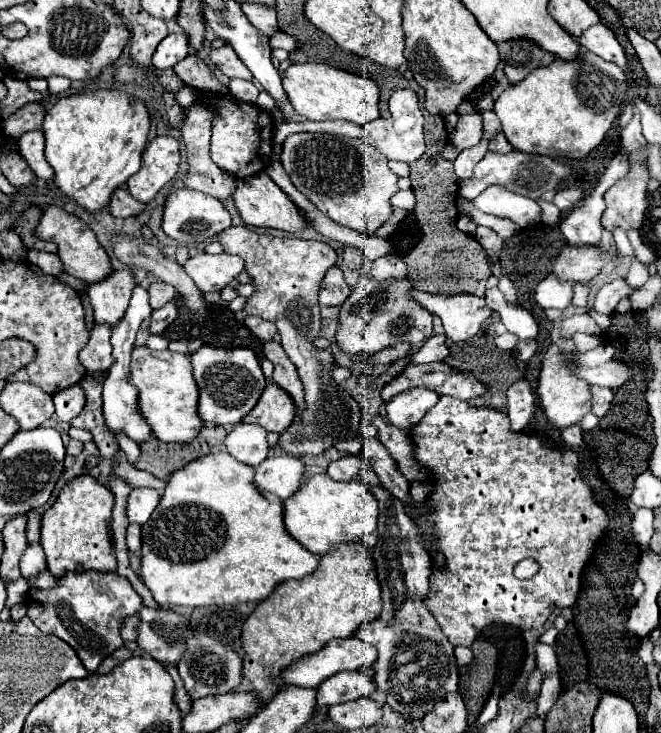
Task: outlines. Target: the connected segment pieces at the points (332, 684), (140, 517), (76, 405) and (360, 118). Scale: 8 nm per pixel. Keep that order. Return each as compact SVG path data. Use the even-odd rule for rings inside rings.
M340 671L328 677L318 687L318 705L330 707L334 703L346 703L370 695L376 689L372 679L362 671Z
M136 487L132 489L130 497L128 497L128 505L126 505L126 515L130 523L142 525L150 519L152 511L158 507L160 503L160 493L156 489L150 487Z
M78 385L62 389L54 395L54 405L56 405L56 415L60 417L60 421L68 423L80 415L80 409L84 407L84 393L80 393Z
M292 63L288 71L284 73L284 91L294 107L296 113L300 113L306 119L312 121L326 121L326 119L344 119L354 121L360 127L364 127L368 121L374 121L380 117L378 111L378 99L380 89L374 79L354 75L330 65L322 63Z

